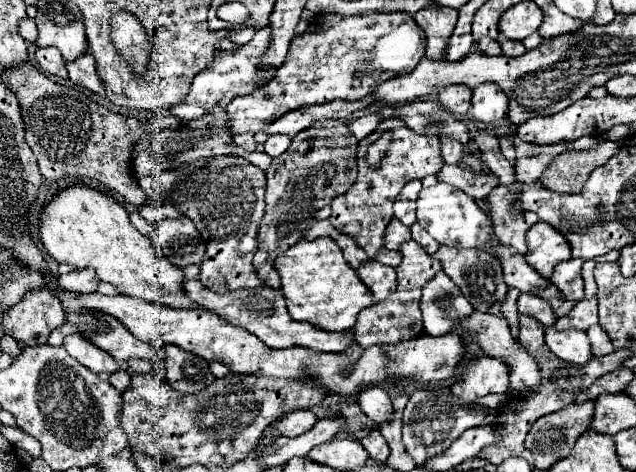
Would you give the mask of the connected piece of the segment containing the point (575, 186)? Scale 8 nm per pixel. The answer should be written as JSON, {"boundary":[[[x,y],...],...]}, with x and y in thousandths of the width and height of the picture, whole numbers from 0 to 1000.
{"boundary":[[[947,299],[940,311],[921,320],[887,320],[865,345],[865,354],[858,354],[849,383],[874,409],[909,409],[915,405],[928,362],[950,350],[962,328],[969,328],[969,320],[972,303],[965,299]]]}

